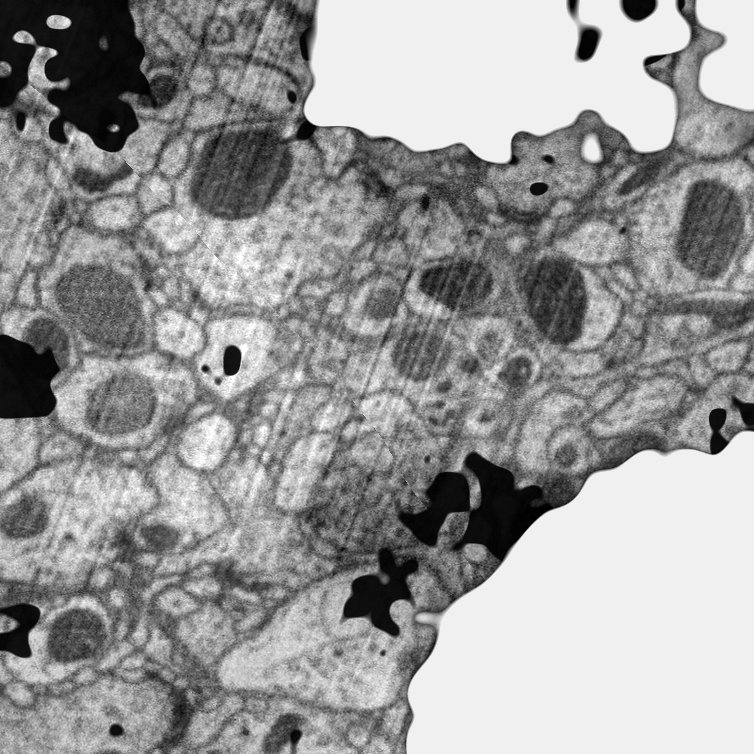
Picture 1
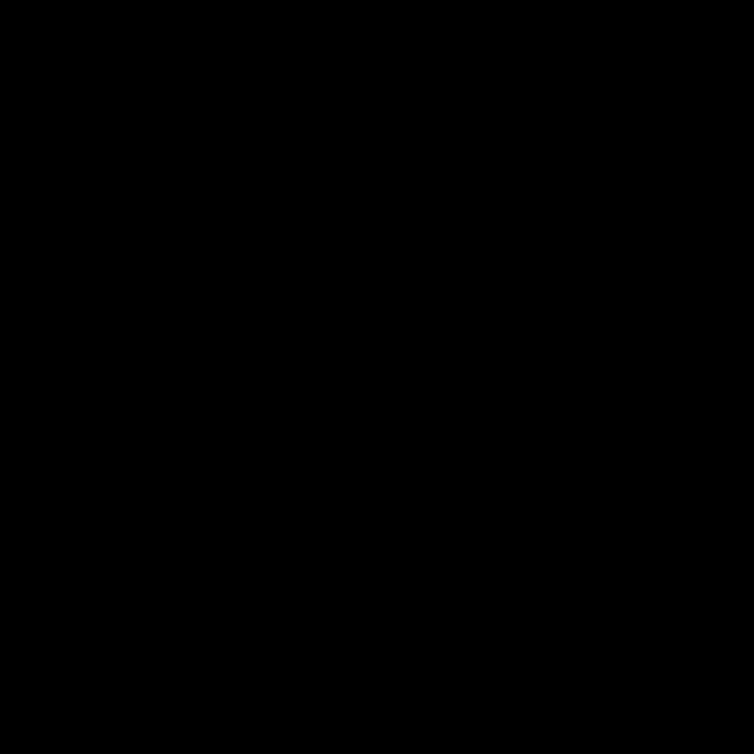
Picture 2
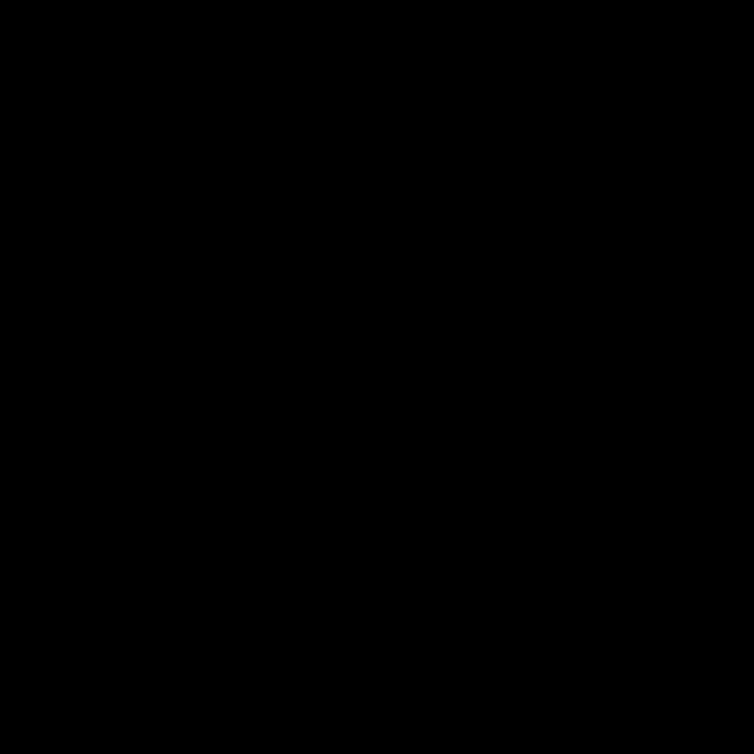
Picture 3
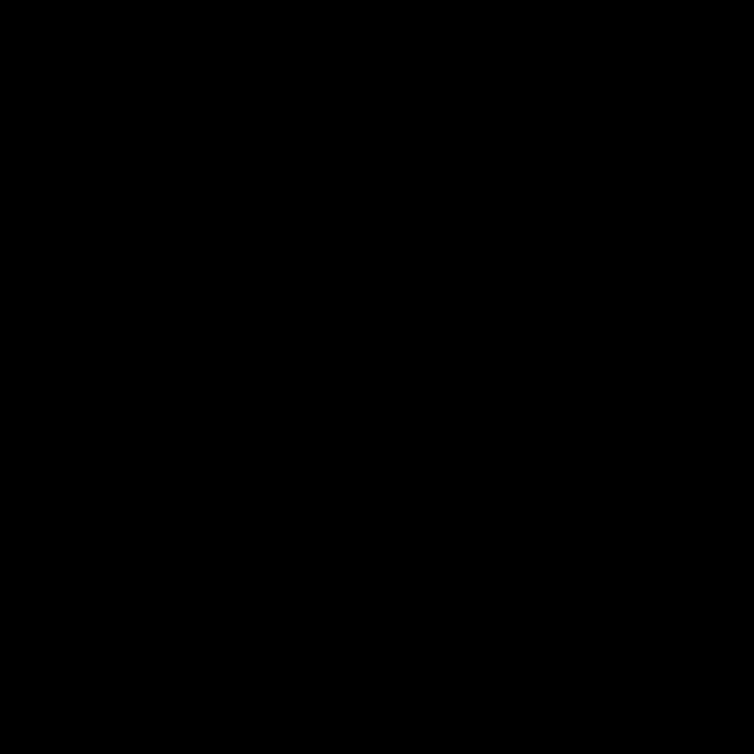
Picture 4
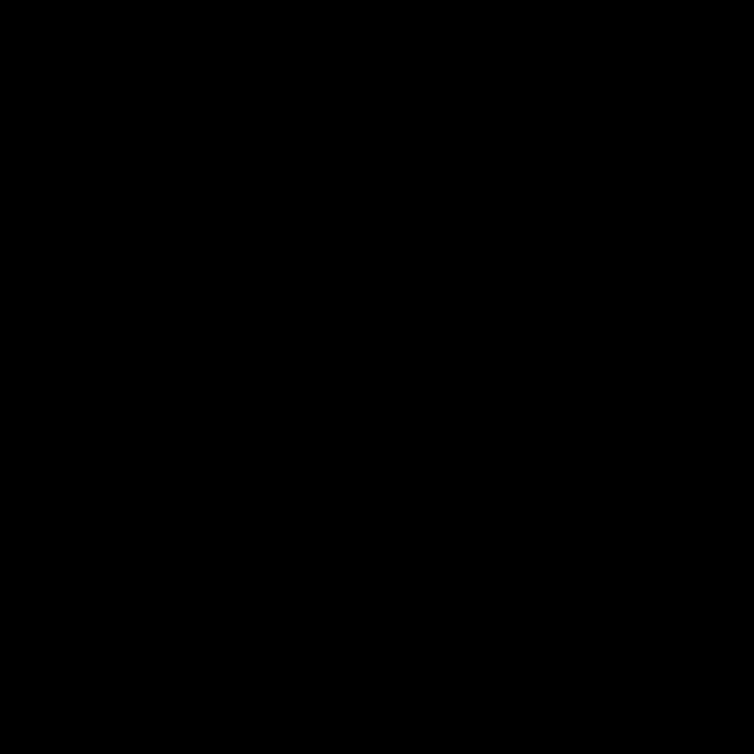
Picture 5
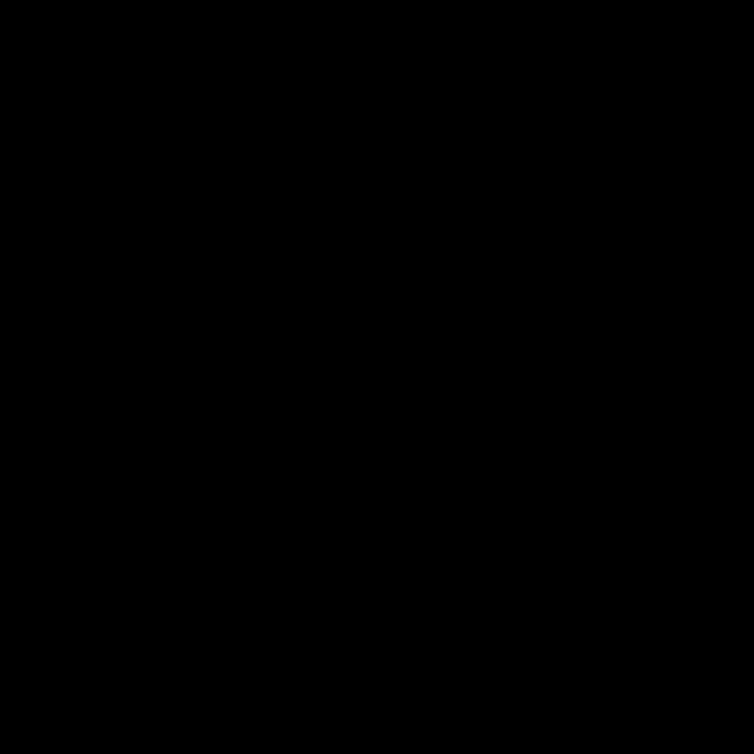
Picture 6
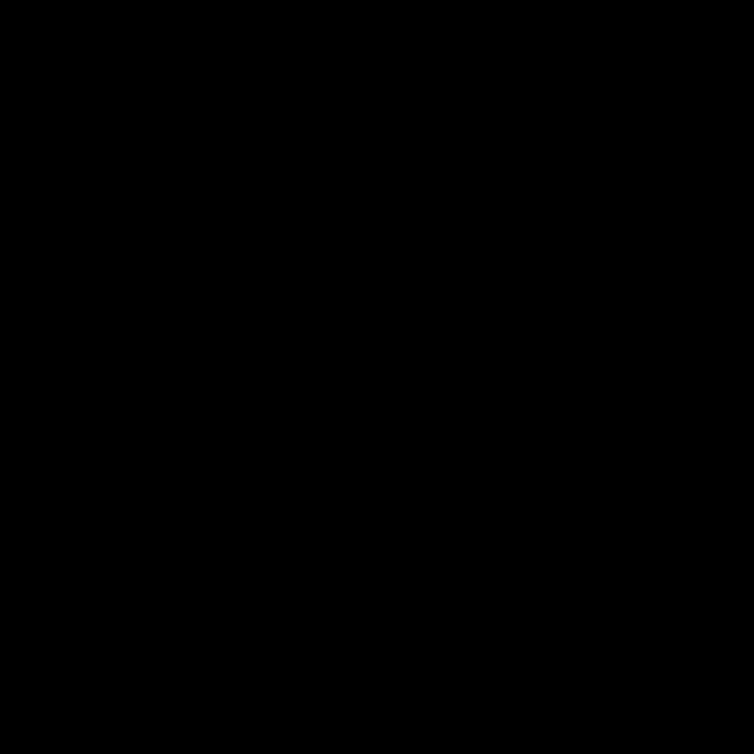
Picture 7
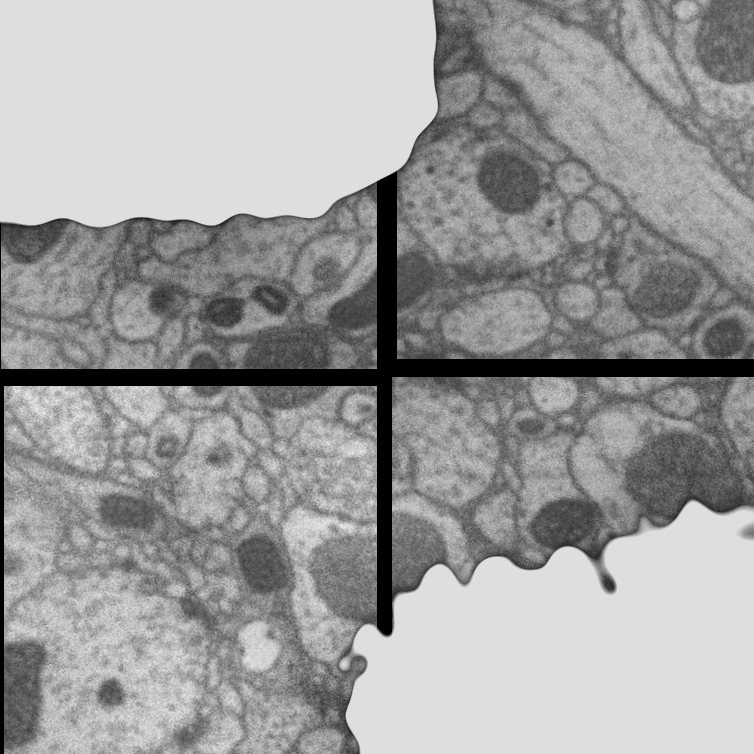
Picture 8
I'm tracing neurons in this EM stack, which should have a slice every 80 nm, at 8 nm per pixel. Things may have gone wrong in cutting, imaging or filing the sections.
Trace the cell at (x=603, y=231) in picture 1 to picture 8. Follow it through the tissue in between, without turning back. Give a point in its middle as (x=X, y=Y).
(x=187, y=234)

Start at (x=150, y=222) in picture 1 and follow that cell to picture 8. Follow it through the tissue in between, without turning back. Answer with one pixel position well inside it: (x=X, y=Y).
(x=583, y=220)

